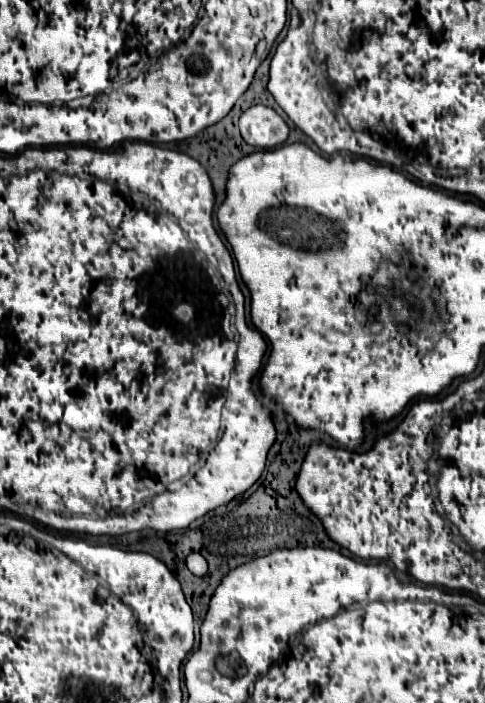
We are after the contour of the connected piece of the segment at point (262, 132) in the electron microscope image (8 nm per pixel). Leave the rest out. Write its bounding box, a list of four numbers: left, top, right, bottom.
[240,105,290,151]

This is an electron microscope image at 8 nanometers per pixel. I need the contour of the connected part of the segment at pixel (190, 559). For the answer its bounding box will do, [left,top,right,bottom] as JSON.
[186,553,208,575]

